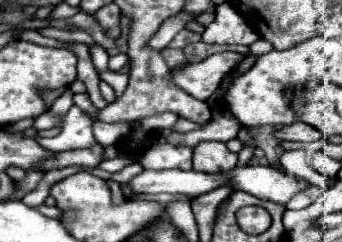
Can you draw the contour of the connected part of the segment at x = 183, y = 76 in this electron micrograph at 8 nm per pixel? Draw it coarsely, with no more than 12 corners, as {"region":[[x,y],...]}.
{"region":[[216,53],[170,81],[206,101],[244,57]]}

